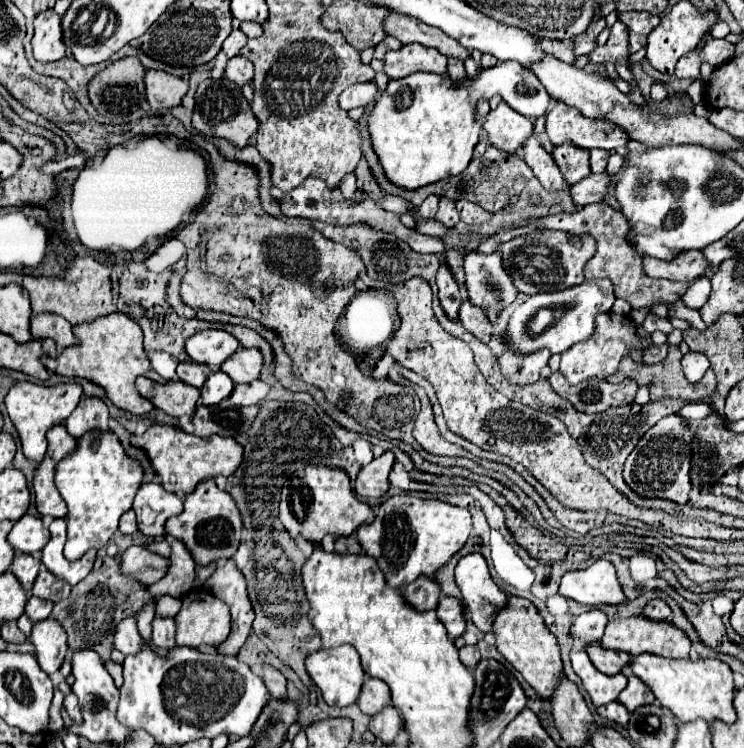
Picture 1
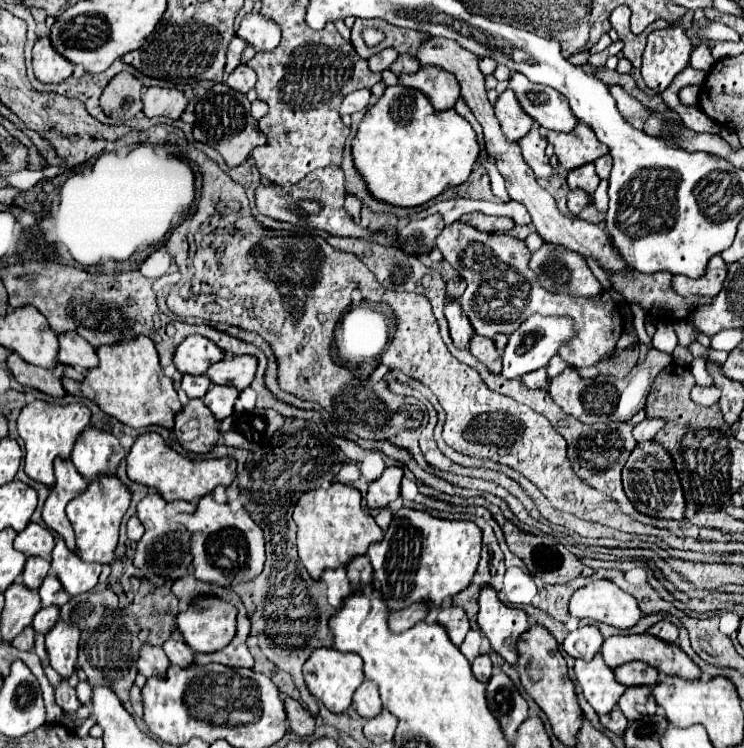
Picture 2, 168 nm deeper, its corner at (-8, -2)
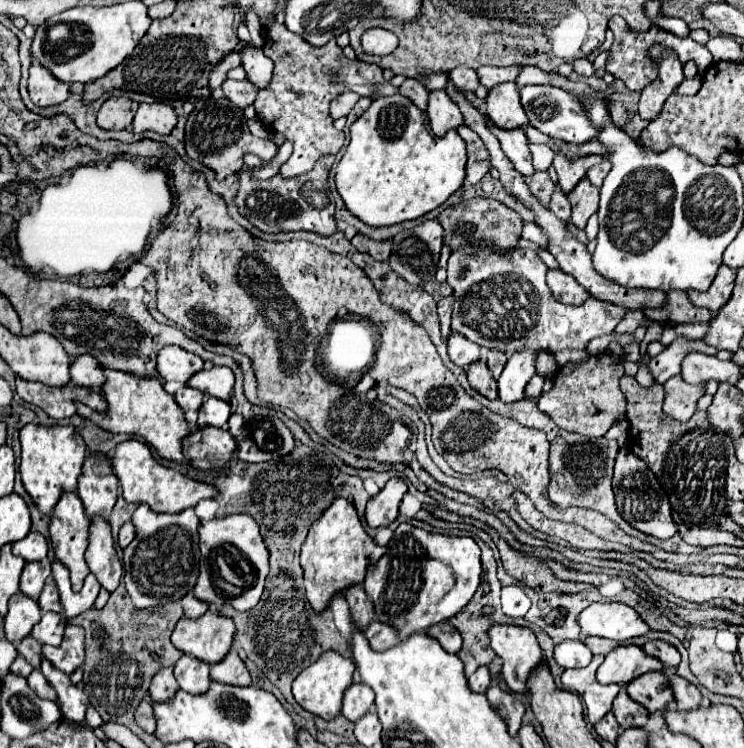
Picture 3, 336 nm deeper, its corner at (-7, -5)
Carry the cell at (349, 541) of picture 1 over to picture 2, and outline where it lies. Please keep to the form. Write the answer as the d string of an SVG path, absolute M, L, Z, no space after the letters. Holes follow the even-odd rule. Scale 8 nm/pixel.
M356 555L350 559L346 565L348 569L348 579L352 583L352 589L364 589L372 585L372 565L368 563L366 555Z

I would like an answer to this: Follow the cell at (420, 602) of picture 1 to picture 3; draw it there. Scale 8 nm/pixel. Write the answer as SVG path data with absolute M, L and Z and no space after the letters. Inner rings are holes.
M373 622L365 630L365 638L367 638L369 646L377 652L383 652L383 650L391 648L399 640L397 630L387 626L387 624L381 624L381 622Z

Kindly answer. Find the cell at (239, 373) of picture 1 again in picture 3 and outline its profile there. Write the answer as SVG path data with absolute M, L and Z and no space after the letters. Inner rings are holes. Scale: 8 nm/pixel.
M205 366L195 376L191 376L185 386L201 390L207 396L227 400L233 390L233 372L227 366Z

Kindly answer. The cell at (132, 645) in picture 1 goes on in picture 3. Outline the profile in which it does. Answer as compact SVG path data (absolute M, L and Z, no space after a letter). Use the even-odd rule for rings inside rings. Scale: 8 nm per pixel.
M163 668L159 670L153 680L151 680L151 688L149 688L149 694L153 700L159 700L159 702L167 702L167 698L173 698L177 694L179 686L175 682L175 676L173 676L173 668Z

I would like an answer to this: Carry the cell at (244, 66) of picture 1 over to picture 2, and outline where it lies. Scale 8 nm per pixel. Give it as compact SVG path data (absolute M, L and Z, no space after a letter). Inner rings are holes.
M238 65L226 79L226 85L240 91L248 93L256 83L256 71L252 71L248 65Z

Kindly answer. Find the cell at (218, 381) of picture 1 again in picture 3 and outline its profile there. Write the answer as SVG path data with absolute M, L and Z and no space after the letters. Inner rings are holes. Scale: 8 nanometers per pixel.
M207 396L203 406L199 408L199 416L197 416L195 426L197 428L207 428L207 426L221 428L229 420L229 416L231 416L229 414L229 402Z

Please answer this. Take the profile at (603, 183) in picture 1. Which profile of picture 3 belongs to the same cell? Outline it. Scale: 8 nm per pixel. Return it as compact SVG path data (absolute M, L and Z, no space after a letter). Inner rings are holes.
M555 188L555 192L551 194L551 200L549 200L549 206L547 206L557 218L561 218L561 220L569 220L571 218L571 204L569 204L569 200L567 200L567 196L563 194L563 190L559 190L559 188Z

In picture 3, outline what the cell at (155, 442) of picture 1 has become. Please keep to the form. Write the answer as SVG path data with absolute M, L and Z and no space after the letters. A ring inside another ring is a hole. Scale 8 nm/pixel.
M125 440L115 448L115 454L111 458L111 466L113 466L113 474L117 476L119 484L121 484L121 492L123 498L127 502L135 502L135 504L147 504L153 512L183 512L185 508L195 506L197 502L205 500L205 498L213 498L217 494L217 490L209 484L191 480L187 476L183 476L181 472L161 466L153 456L149 446L145 446L139 440Z

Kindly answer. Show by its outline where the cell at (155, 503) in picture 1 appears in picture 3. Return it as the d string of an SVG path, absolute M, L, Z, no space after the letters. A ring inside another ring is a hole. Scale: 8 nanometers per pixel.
M141 504L133 512L131 522L137 534L123 550L123 582L133 604L137 608L153 608L171 600L181 600L193 590L199 576L199 518L193 508L181 514L157 514Z

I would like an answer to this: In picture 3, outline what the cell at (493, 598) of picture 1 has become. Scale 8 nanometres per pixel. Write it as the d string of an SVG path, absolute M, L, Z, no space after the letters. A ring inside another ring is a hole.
M493 626L489 630L491 648L503 660L503 678L509 690L525 694L529 674L543 664L543 652L529 628Z

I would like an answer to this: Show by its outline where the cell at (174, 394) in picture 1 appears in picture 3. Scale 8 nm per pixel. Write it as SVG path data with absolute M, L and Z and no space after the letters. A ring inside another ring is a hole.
M221 428L193 430L193 434L183 442L185 458L191 462L193 468L199 470L223 468L233 458L235 450L235 438Z

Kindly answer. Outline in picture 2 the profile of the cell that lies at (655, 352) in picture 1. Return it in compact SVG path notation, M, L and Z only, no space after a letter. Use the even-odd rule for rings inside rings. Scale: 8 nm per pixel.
M650 347L644 363L636 365L624 379L614 377L596 377L596 379L582 379L576 369L566 367L560 375L550 379L550 395L552 399L570 415L574 415L582 423L610 423L610 421L630 421L640 409L644 409L646 395L650 391L652 379L672 363L672 355L662 353Z

